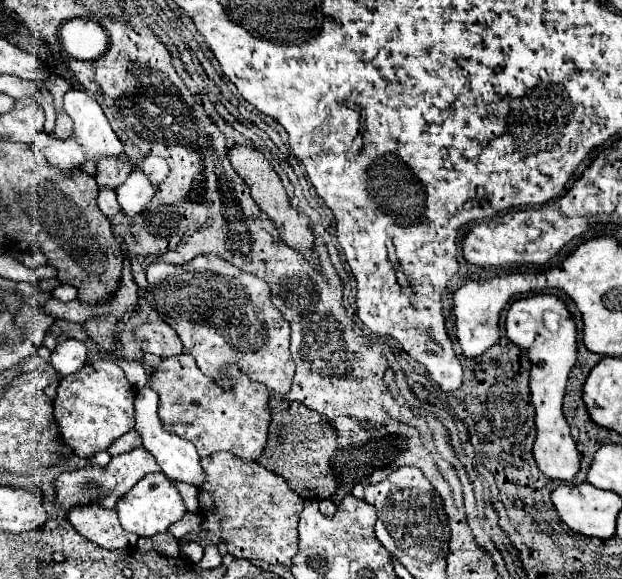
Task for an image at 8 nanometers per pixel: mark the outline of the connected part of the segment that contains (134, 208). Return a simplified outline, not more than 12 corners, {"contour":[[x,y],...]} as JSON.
{"contour":[[136,167],[116,189],[128,217],[138,215],[154,195],[154,185]]}

